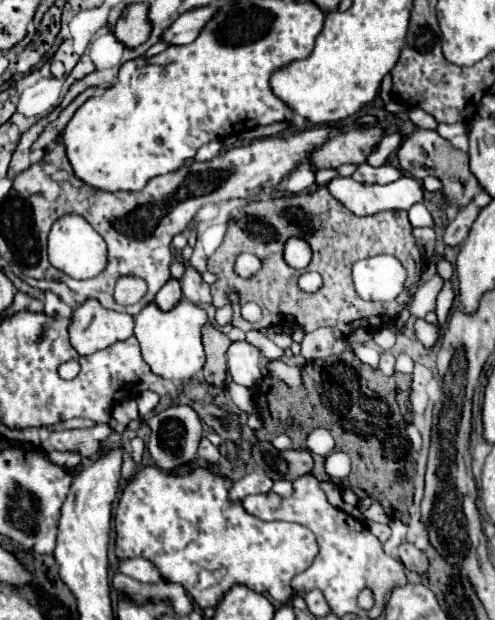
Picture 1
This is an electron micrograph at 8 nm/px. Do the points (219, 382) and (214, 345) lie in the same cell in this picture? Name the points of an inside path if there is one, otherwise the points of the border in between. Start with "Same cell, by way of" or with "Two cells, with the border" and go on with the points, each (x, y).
Same cell, by way of (218, 364)

